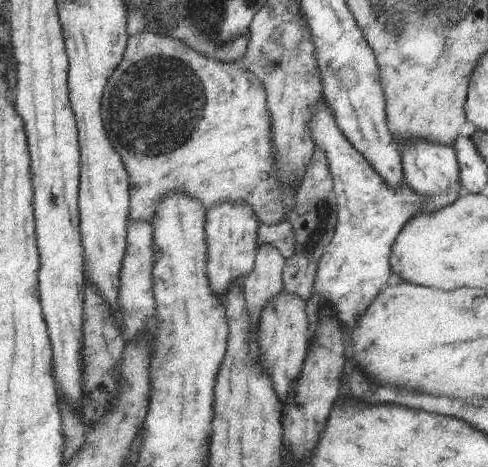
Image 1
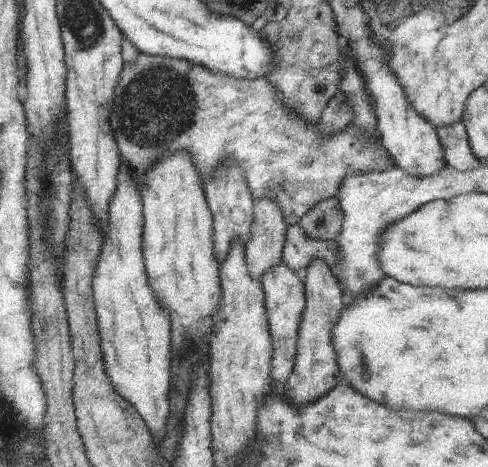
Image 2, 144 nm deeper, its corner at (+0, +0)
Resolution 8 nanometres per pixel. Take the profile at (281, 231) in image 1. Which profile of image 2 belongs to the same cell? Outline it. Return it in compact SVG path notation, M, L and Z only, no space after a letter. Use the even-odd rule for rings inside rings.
M297 226L285 228L283 238L283 260L281 264L291 272L305 270L313 260L321 260L327 268L335 264L337 250L333 242L315 242L307 240Z

